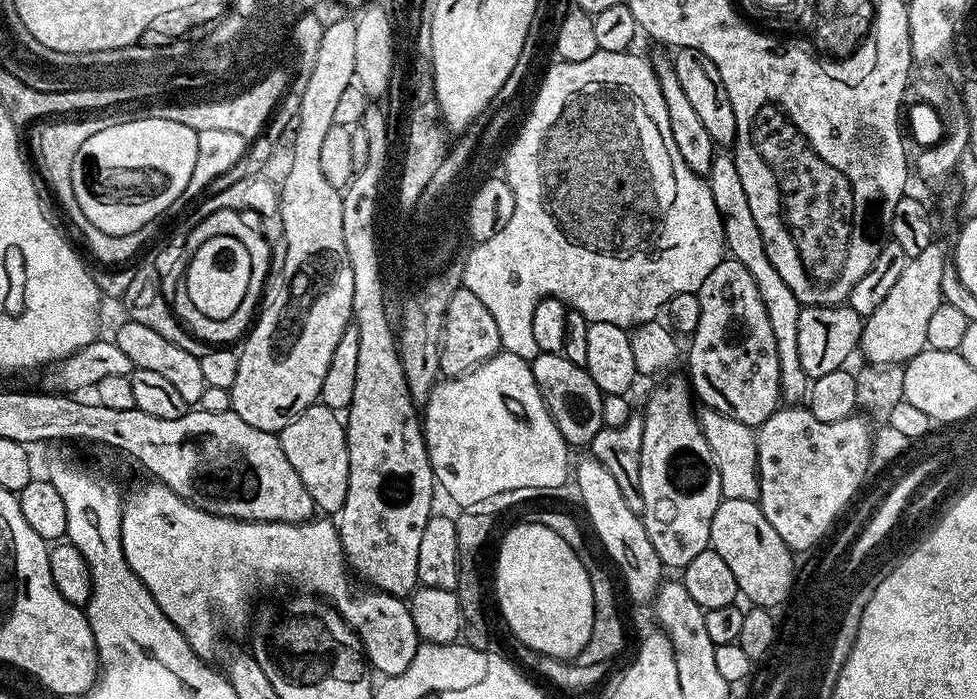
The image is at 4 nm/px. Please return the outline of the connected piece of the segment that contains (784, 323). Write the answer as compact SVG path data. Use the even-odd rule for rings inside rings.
M717 154L706 173L706 183L712 195L711 207L720 213L720 219L724 221L724 243L731 259L742 262L742 266L750 270L750 274L756 279L758 294L762 294L762 306L766 306L770 330L774 330L778 346L781 397L788 402L803 401L807 397L810 381L806 370L802 370L802 362L798 358L798 314L802 305L794 296L794 290L790 290L790 286L782 282L782 274L774 270L766 254L758 222L754 222L754 213L750 211L750 202L746 198L746 190L742 187L742 178L738 178L735 159L731 155Z

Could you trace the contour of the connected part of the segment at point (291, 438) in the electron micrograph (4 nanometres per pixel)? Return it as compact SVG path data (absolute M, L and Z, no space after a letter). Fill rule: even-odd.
M317 402L288 421L288 425L278 435L282 450L286 450L286 458L290 458L290 466L298 470L298 478L302 478L306 490L310 490L312 501L316 503L317 509L324 514L339 513L341 506L346 502L348 485L348 434L341 417L325 404Z

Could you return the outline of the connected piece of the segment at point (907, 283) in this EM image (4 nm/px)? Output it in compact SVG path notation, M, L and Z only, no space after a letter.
M940 242L926 246L922 254L911 257L905 263L902 274L898 274L898 282L890 286L890 294L886 294L878 310L865 319L862 353L867 363L903 365L928 347L930 318L944 298L942 270L945 266L944 248Z

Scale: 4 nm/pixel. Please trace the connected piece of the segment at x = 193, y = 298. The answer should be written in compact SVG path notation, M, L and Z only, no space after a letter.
M219 236L202 242L197 252L191 256L182 285L188 291L188 301L192 307L202 310L206 318L230 318L230 314L242 306L246 298L246 286L250 286L254 278L250 270L251 261L250 254L246 254L246 246L242 246L238 238Z

